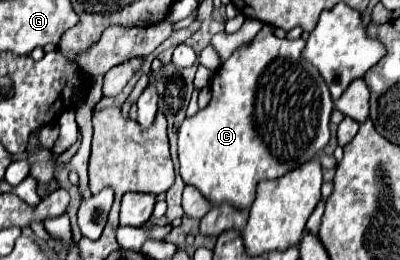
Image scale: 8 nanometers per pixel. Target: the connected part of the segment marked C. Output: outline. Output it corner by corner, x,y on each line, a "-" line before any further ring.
264,24
262,30
256,34
256,38
248,44
248,46
240,46
212,76
212,82
210,82
210,90
212,90
212,100
206,108
202,108
198,114
194,114
192,118
186,118
178,130
178,158
180,158
180,174
182,174
182,180
186,184
192,184
196,186
202,196
212,204
212,206
220,206
220,204
230,204
232,208
236,210
248,210
254,202
254,192
256,192
256,184
262,182
262,180
274,180
274,178
280,178
288,172
292,172
294,168
302,166
304,162
312,160
330,140
330,130
328,130
328,122
330,122
330,112
334,108
334,102
332,102
332,96
328,92
328,86
326,82
320,78
318,70
302,58
302,50
304,50
306,42
304,38
296,38
296,40
288,40
288,38
278,38
274,34
274,26
268,26

